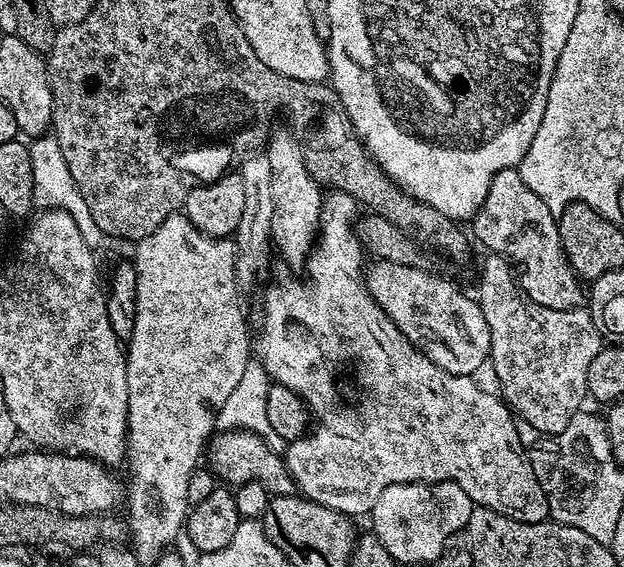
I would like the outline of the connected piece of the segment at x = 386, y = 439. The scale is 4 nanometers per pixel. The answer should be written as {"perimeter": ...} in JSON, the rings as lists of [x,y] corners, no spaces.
{"perimeter":[[[329,190],[323,196],[321,205],[318,242],[307,256],[306,272],[308,280],[284,279],[281,283],[272,283],[264,295],[264,312],[260,315],[260,336],[254,339],[254,355],[264,366],[269,380],[280,383],[300,396],[308,407],[314,426],[299,439],[291,440],[283,452],[282,458],[288,467],[295,490],[306,499],[313,499],[318,505],[326,505],[330,509],[340,511],[349,517],[367,516],[372,510],[374,501],[378,501],[378,493],[390,485],[399,483],[457,483],[466,489],[466,497],[470,497],[477,507],[494,509],[514,521],[523,523],[543,523],[549,518],[546,493],[542,493],[542,485],[538,485],[538,477],[528,460],[528,452],[523,441],[518,437],[518,423],[507,403],[499,394],[491,395],[473,381],[471,375],[454,376],[422,354],[418,348],[412,347],[410,341],[399,331],[394,321],[390,319],[375,303],[365,283],[366,252],[360,244],[360,238],[354,230],[354,220],[357,218],[358,204],[341,191]]]}

